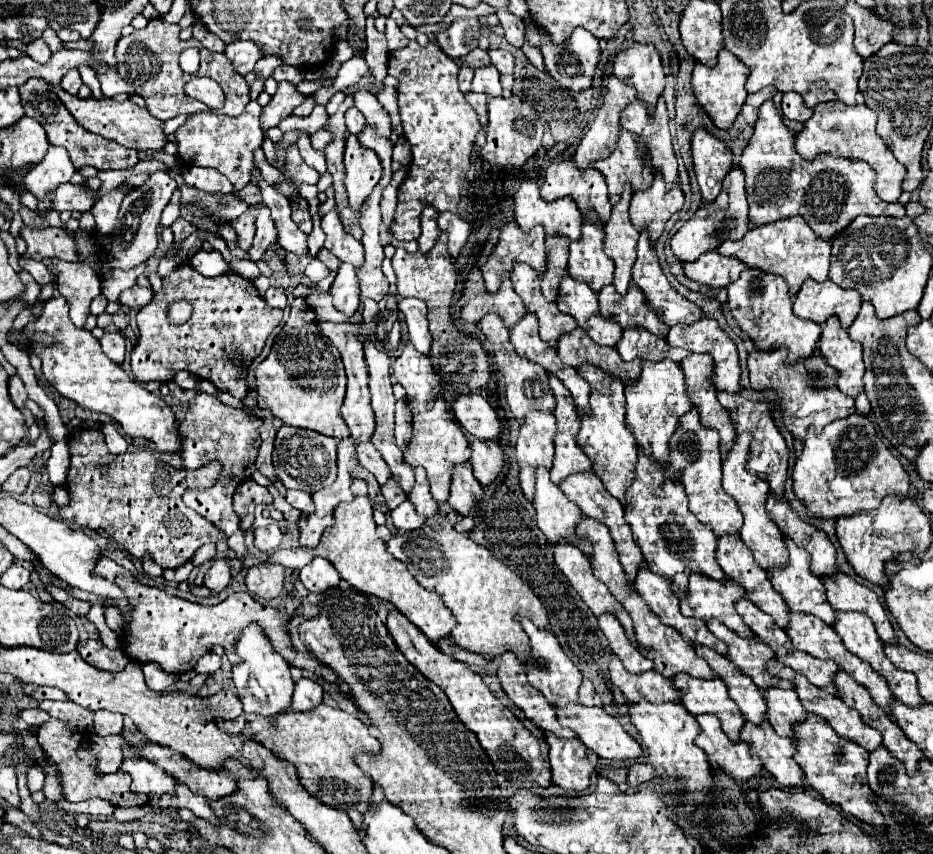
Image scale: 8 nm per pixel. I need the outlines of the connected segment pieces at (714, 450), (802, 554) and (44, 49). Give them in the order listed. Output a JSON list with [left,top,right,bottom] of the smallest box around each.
[[670,408,742,538],[770,538,836,626],[26,38,52,62]]

